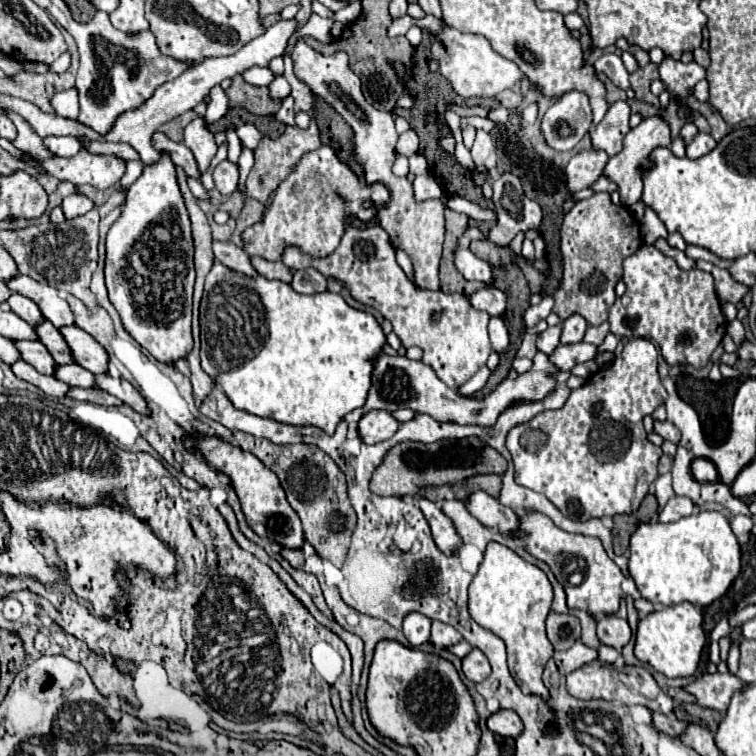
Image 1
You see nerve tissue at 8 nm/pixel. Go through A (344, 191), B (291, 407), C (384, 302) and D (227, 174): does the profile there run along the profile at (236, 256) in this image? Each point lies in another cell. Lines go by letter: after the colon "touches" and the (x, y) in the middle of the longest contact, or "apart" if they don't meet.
A: touches (245, 252)
B: touches (235, 270)
C: apart
D: apart

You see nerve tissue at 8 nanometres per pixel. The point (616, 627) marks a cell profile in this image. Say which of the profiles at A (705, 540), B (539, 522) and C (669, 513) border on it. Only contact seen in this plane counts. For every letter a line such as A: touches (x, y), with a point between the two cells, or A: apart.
A: apart
B: touches (607, 615)
C: apart

